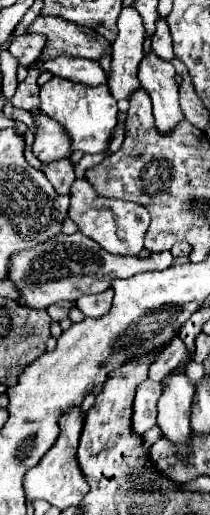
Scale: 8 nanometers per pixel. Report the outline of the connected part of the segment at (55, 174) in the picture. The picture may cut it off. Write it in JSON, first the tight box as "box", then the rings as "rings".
{"box":[44,160,74,194],"rings":[[[62,160],[62,162],[52,162],[52,164],[44,164],[44,174],[50,180],[50,184],[54,186],[56,194],[68,194],[70,186],[74,182],[74,170],[70,168],[70,160]]]}

